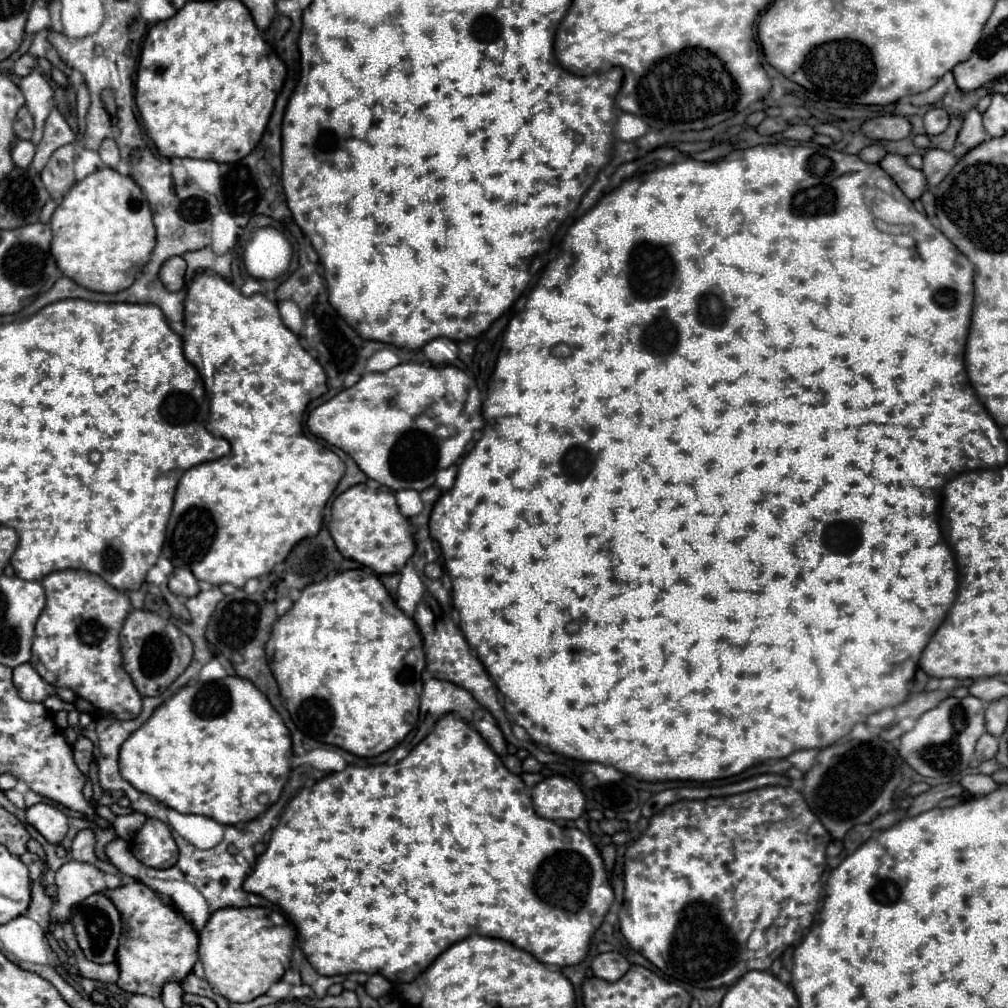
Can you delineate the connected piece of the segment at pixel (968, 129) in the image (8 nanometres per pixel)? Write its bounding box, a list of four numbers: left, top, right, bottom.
[952,109,990,159]

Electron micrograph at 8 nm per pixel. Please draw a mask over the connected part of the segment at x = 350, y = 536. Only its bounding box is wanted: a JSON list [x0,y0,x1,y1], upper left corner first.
[328,483,416,575]

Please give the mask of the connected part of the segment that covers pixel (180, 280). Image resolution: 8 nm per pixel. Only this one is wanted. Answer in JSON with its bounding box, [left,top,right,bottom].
[160,257,186,291]

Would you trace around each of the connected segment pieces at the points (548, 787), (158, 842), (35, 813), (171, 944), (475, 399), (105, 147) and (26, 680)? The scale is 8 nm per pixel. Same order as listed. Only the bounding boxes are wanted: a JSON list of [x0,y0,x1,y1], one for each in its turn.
[[532,775,586,819],[130,819,178,867],[26,803,68,845],[106,883,198,997],[308,363,482,491],[100,139,120,167],[14,663,70,701]]

